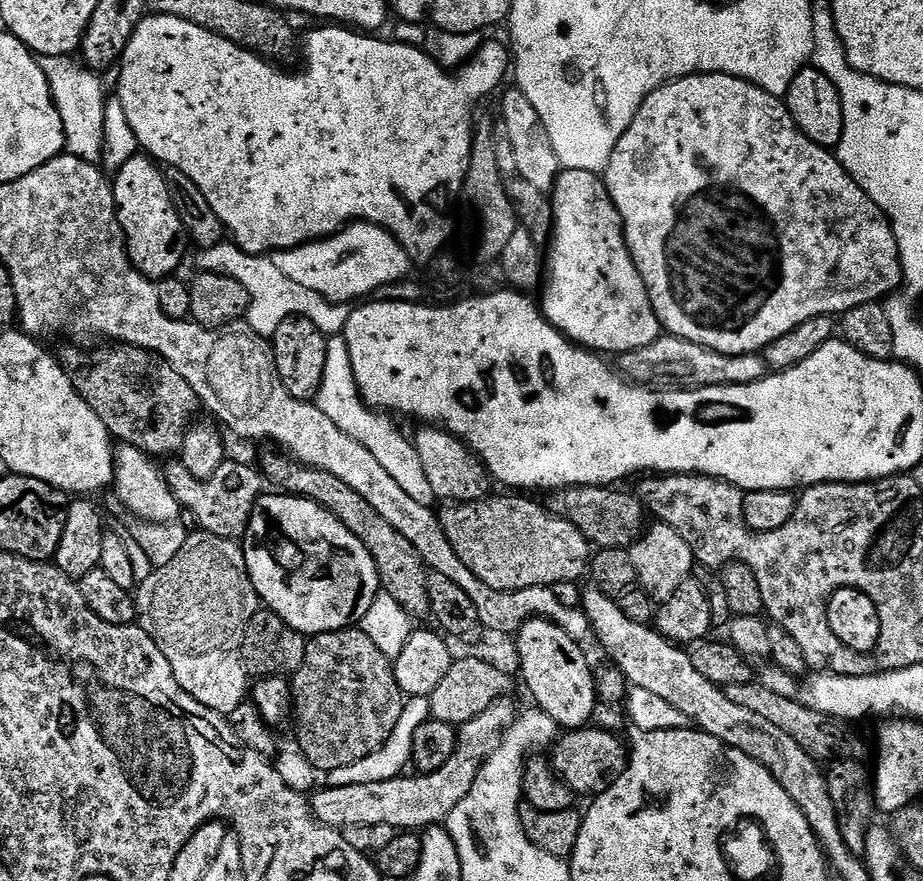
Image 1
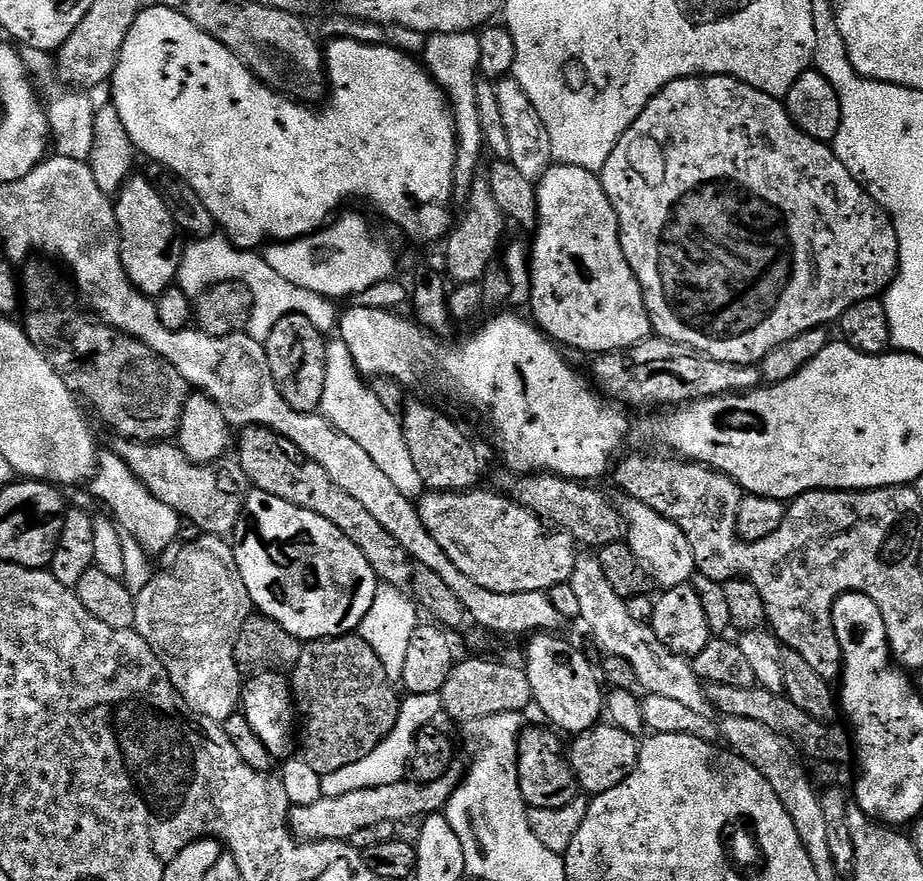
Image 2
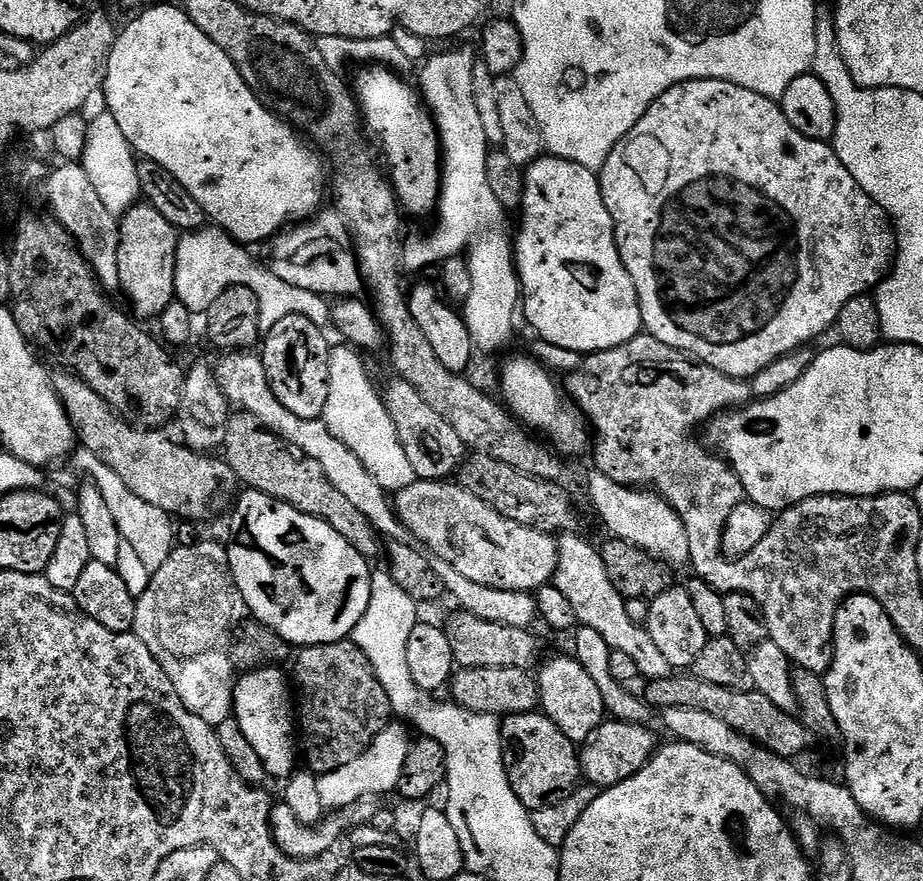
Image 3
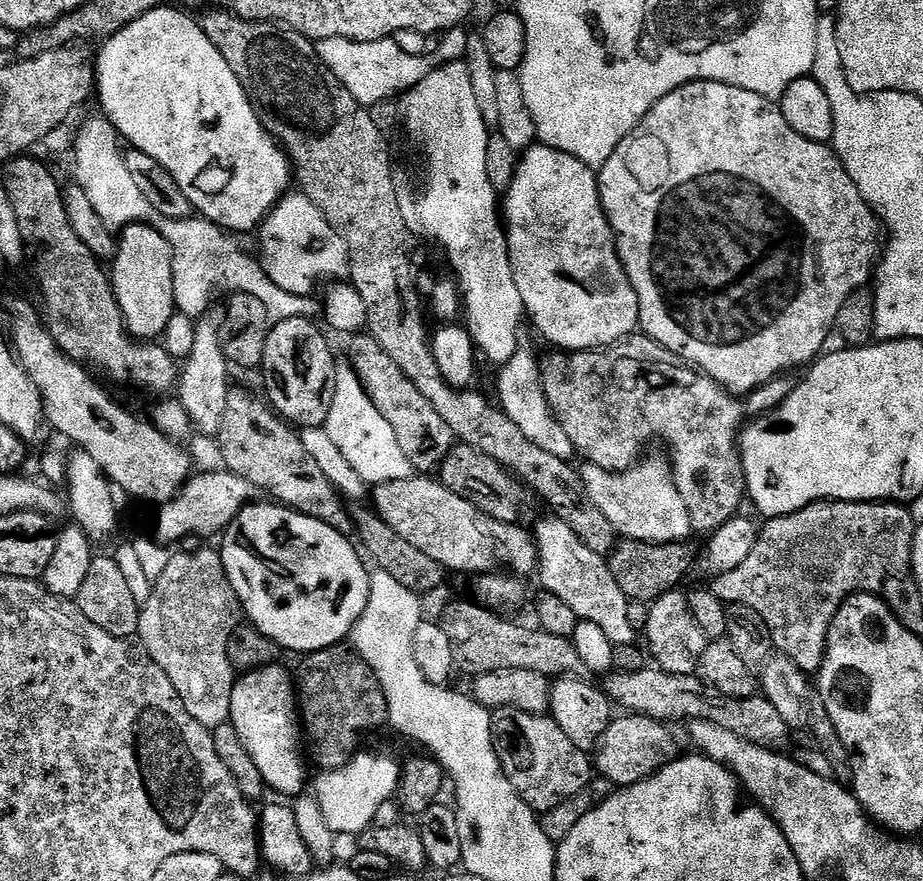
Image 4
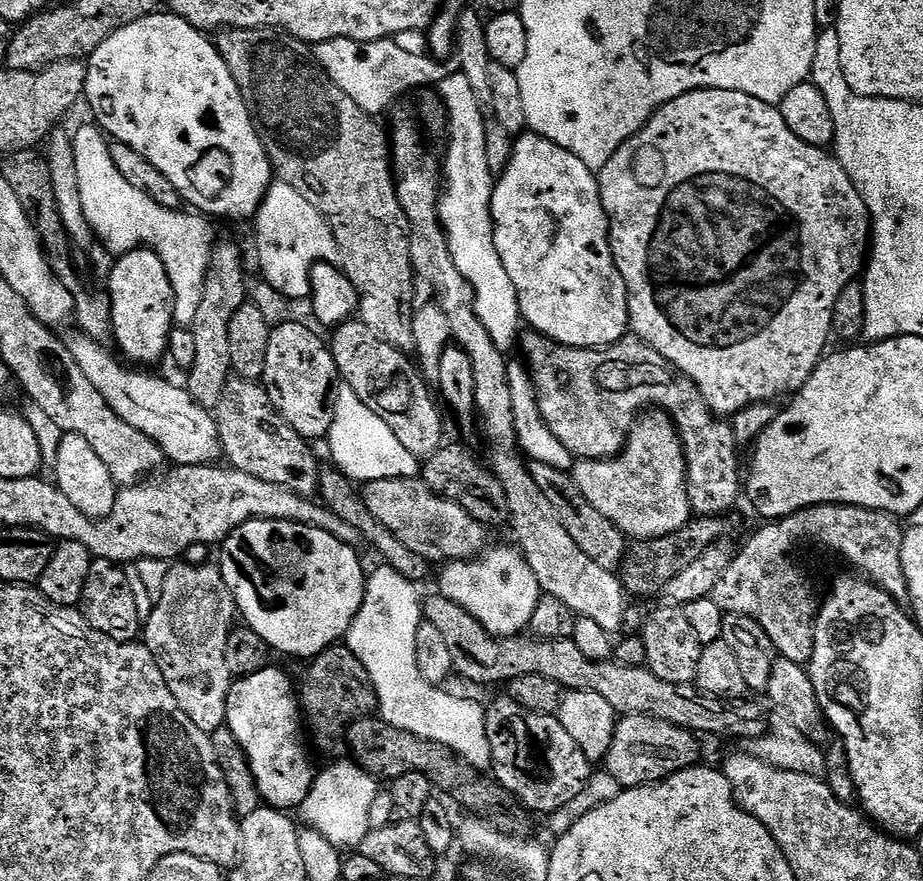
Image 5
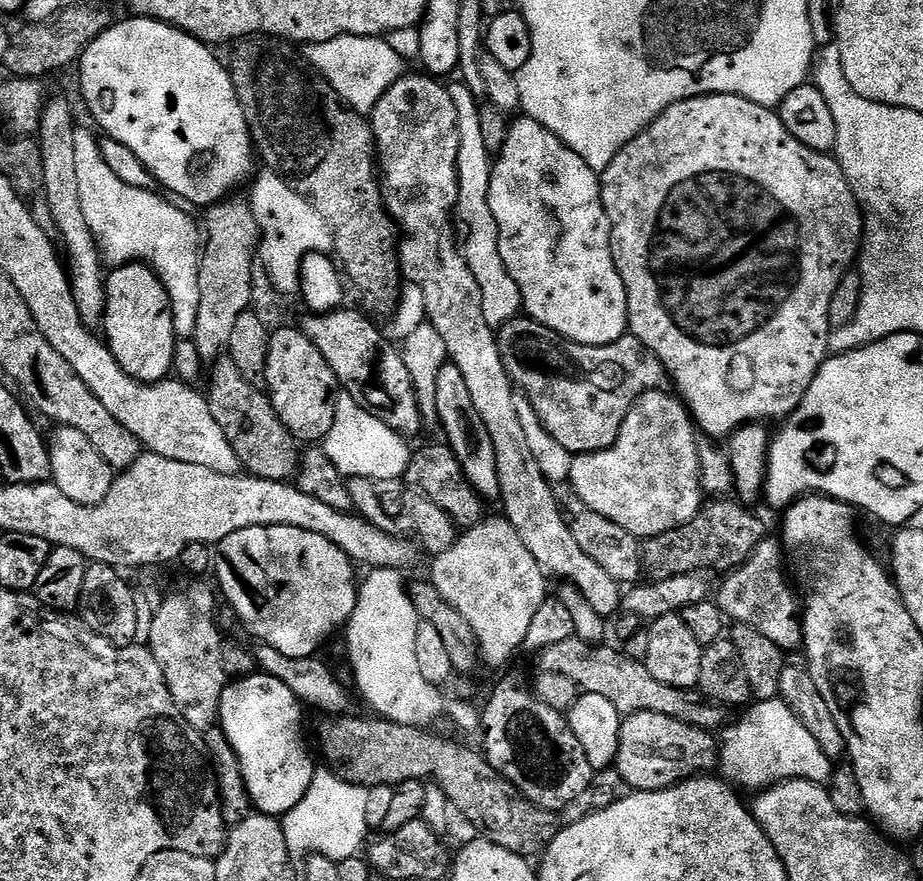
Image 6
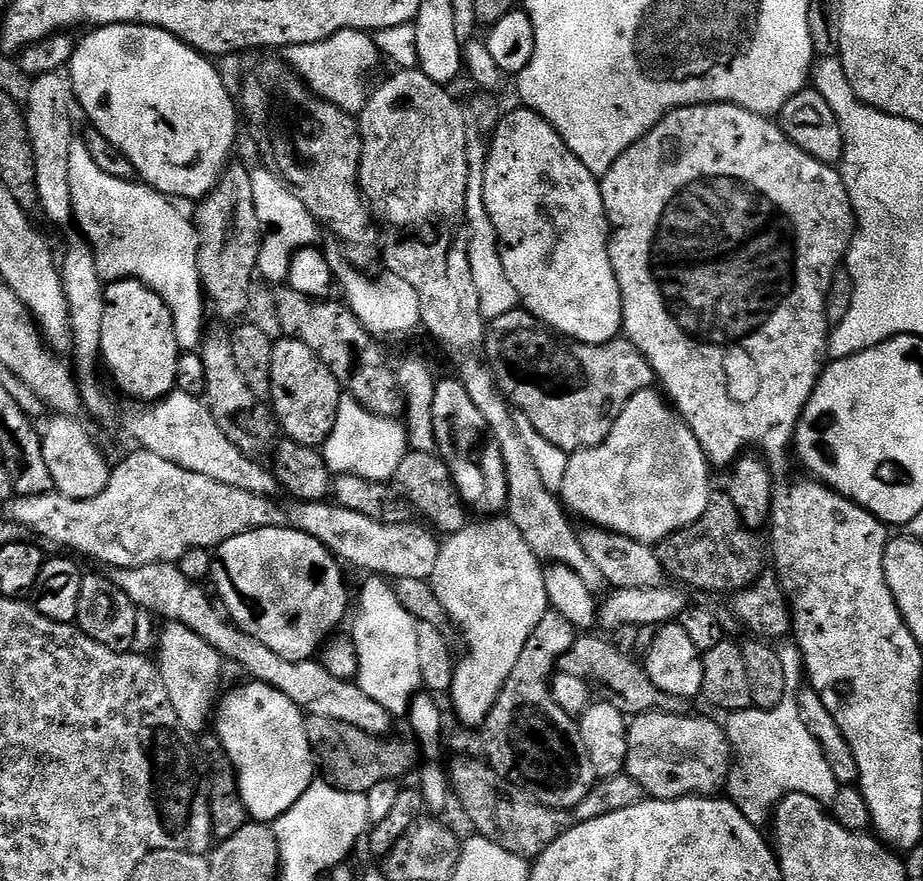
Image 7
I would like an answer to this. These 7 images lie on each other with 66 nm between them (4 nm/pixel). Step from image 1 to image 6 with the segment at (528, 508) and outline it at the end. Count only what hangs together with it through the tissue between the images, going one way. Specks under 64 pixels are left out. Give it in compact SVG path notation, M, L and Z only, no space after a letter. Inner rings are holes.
M353 476L348 480L348 490L352 499L355 515L366 522L378 526L391 536L401 538L417 538L421 549L429 552L429 557L441 556L456 544L458 529L456 523L446 512L434 506L430 498L426 498L418 490L414 490L403 479L387 480L386 478L362 478ZM424 547L424 548L423 548Z

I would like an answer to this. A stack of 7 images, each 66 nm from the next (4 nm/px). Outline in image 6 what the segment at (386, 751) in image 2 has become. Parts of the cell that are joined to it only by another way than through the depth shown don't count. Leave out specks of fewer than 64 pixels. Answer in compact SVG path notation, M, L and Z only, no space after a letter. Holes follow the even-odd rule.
M313 771L310 790L306 790L302 802L298 802L298 806L294 806L294 810L290 810L282 818L286 842L293 857L307 858L319 854L339 862L361 855L365 847L364 839L370 835L366 822L368 789L360 784L348 783L335 771L327 771Z

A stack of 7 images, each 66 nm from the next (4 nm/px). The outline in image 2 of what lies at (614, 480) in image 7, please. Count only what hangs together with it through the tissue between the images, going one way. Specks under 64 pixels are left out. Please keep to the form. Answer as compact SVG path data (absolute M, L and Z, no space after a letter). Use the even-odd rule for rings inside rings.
M621 495L618 500L618 511L626 529L626 543L638 558L638 562L648 573L651 583L657 584L657 589L663 590L689 583L697 575L696 563L690 542L686 542L686 534L674 526L662 514L650 510L650 506L642 506L642 502L631 500L629 496Z

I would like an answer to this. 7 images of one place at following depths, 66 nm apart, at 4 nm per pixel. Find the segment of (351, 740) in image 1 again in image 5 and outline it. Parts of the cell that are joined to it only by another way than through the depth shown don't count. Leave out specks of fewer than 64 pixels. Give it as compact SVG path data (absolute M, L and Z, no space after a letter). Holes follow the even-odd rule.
M337 642L331 648L311 657L308 669L304 672L304 681L298 684L298 699L302 709L302 720L306 732L312 735L316 748L328 758L336 758L346 748L348 728L354 722L369 719L377 711L374 682L366 674L366 666L358 662L348 647Z

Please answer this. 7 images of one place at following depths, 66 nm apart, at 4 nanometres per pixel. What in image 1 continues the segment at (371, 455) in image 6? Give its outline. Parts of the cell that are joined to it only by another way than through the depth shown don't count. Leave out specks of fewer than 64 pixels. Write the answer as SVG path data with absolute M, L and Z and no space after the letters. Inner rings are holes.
M330 358L326 362L326 370L322 374L322 386L314 400L322 410L322 414L326 414L326 418L330 418L330 422L334 422L334 426L338 426L338 430L342 430L346 434L350 434L350 438L362 442L362 446L366 446L366 450L370 450L370 454L374 454L374 458L378 458L378 462L384 467L386 474L390 474L390 478L394 478L394 482L398 482L398 486L402 486L402 490L406 490L406 494L410 494L410 498L414 498L414 502L419 502L427 508L432 508L437 503L434 489L430 487L430 482L426 478L426 470L423 469L422 461L418 458L415 443L409 437L407 440L396 429L396 424L392 421L395 419L391 415L369 408L365 404L356 385L354 370L347 358L340 358L340 360Z

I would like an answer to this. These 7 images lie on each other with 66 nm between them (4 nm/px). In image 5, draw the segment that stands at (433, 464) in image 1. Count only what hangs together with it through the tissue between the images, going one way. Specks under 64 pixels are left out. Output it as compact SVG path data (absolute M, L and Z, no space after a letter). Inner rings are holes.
M358 318L339 325L331 336L332 357L340 371L341 381L354 390L354 394L358 394L358 398L362 398L362 402L366 402L366 406L370 406L390 430L394 430L398 442L402 442L410 454L417 458L433 456L446 440L444 420L428 393L429 385L419 367L405 353L390 346L390 342L382 342L382 338Z

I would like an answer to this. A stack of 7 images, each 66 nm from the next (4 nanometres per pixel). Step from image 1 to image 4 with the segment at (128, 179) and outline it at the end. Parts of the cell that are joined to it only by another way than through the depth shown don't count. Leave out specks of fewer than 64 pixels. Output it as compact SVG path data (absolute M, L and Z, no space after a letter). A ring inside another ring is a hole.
M128 225L119 233L116 255L110 261L110 279L128 335L145 342L159 341L171 316L178 312L170 242L154 226Z

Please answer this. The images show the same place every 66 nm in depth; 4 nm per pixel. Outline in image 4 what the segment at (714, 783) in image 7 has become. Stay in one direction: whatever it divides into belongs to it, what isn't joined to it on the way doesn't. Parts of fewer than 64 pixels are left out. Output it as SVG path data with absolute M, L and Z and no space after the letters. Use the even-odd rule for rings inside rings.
M620 714L613 719L604 732L594 752L594 768L603 779L613 786L637 784L655 777L659 768L665 768L677 759L676 740L667 723L651 720L639 714Z

